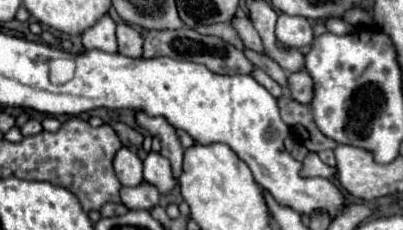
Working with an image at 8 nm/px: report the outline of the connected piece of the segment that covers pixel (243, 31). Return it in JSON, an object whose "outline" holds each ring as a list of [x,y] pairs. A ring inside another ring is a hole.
{"outline":[[[233,17],[233,21],[229,21],[229,23],[237,31],[237,35],[241,37],[245,47],[249,47],[249,49],[253,49],[257,53],[265,53],[261,37],[259,37],[259,33],[255,31],[255,27],[251,25],[251,21],[247,17]]]}

